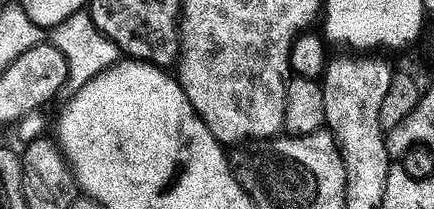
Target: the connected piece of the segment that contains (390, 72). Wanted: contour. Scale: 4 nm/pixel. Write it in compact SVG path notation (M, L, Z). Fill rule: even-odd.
M349 57L326 66L322 87L326 126L338 143L381 143L385 139L382 107L395 71L377 57Z

